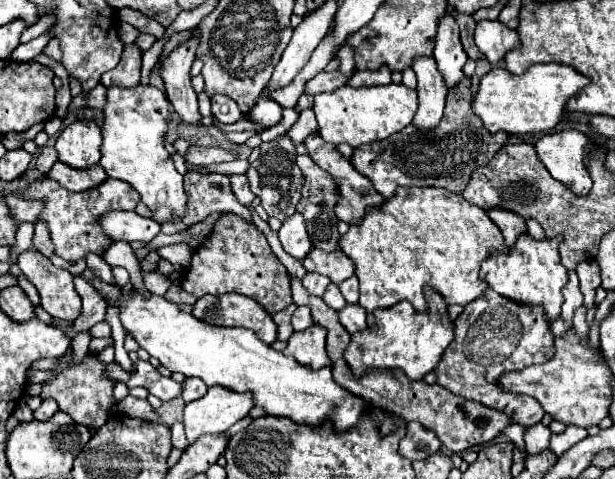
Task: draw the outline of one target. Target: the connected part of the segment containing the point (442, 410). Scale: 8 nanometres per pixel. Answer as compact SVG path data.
M292 278L292 300L294 304L304 304L312 310L312 318L314 318L314 324L322 326L328 330L328 338L326 338L326 350L334 362L332 366L332 374L334 374L334 380L350 390L352 394L358 394L360 398L366 398L368 402L374 402L374 406L378 408L384 408L384 410L390 410L402 418L406 418L406 422L420 422L424 428L428 430L434 430L436 436L440 438L440 442L450 450L450 452L464 452L472 446L478 446L478 444L488 444L492 442L498 434L502 434L504 428L508 428L514 420L500 412L500 410L490 410L478 402L472 402L472 400L464 400L460 396L454 396L450 394L450 390L438 386L438 384L424 384L424 382L410 382L404 378L404 374L400 370L392 370L392 376L384 376L382 384L356 384L358 380L352 376L350 372L350 366L348 362L344 360L342 356L342 342L350 342L350 334L344 330L344 326L340 324L338 320L338 312L332 310L330 306L326 306L326 302L318 296L310 296L302 282L300 280L294 280Z

